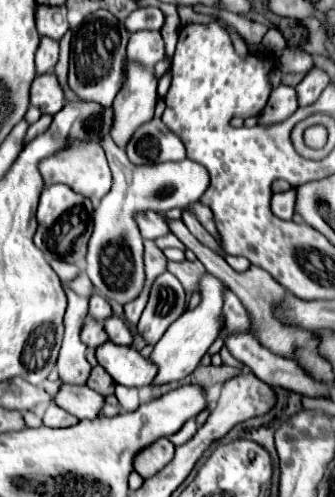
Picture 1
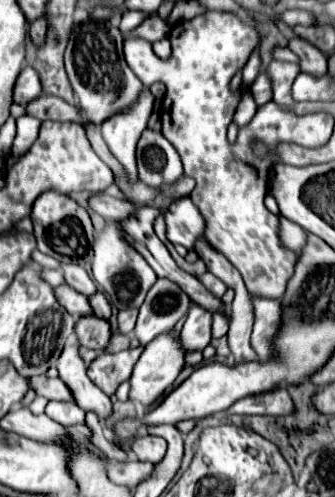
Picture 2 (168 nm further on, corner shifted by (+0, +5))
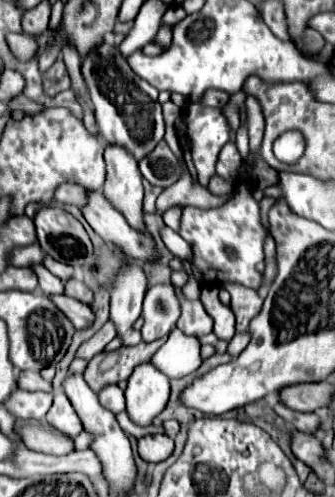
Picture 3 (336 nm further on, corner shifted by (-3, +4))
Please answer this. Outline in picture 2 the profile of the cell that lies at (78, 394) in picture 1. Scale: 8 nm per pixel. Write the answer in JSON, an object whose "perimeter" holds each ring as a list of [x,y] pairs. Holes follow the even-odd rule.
{"perimeter":[[[36,376],[36,378],[30,380],[30,386],[36,390],[38,396],[44,396],[48,400],[62,400],[62,402],[72,402],[74,400],[70,388],[60,378]]]}

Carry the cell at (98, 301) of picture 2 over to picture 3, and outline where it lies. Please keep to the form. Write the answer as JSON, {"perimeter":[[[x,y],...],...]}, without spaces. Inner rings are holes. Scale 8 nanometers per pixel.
{"perimeter":[[[69,279],[65,283],[65,295],[73,297],[73,299],[79,299],[83,303],[91,303],[91,299],[93,299],[93,293],[87,289],[87,285],[83,285],[77,279]]]}

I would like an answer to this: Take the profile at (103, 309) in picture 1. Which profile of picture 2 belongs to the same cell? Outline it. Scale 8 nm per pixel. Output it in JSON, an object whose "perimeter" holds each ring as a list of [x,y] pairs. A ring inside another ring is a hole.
{"perimeter":[[[62,264],[62,270],[66,274],[66,284],[68,286],[82,292],[84,296],[94,296],[96,294],[96,284],[92,282],[92,278],[86,274],[86,270],[82,266]]]}

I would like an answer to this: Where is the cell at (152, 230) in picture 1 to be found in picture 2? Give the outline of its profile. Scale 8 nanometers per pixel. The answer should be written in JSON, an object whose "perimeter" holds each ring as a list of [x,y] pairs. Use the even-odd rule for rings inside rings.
{"perimeter":[[[106,194],[92,196],[90,198],[90,206],[98,214],[102,214],[104,218],[116,218],[116,220],[126,220],[132,214],[136,214],[136,210],[138,210],[128,200],[118,200],[118,198],[112,198],[112,196],[106,196]]]}

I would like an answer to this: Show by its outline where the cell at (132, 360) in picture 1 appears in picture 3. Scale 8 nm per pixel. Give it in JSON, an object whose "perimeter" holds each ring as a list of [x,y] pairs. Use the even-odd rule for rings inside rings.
{"perimeter":[[[51,295],[49,297],[51,301],[55,301],[55,307],[61,309],[61,313],[65,313],[69,317],[69,321],[77,327],[77,329],[83,329],[83,327],[89,327],[93,323],[93,313],[91,309],[81,303],[81,301],[75,301],[67,295]]]}

